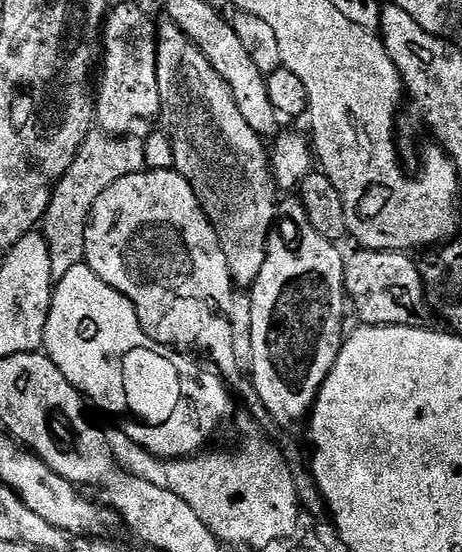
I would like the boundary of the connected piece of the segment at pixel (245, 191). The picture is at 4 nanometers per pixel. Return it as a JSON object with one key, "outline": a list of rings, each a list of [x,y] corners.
{"outline":[[[165,22],[165,25],[160,25],[159,39],[158,39],[158,80],[159,80],[159,94],[162,96],[162,106],[160,115],[165,118],[164,127],[167,129],[168,136],[173,141],[174,148],[174,164],[173,168],[183,178],[189,180],[189,185],[195,190],[197,197],[201,202],[201,208],[205,211],[205,216],[208,217],[213,224],[214,230],[217,232],[221,245],[223,246],[223,254],[227,258],[227,266],[229,273],[233,276],[234,285],[241,290],[252,289],[259,278],[259,272],[263,268],[265,256],[268,254],[271,247],[271,235],[269,231],[273,232],[275,225],[279,220],[278,205],[279,205],[279,189],[277,187],[277,180],[273,176],[271,167],[271,152],[264,144],[262,133],[256,132],[247,124],[247,118],[243,118],[243,114],[239,110],[239,106],[235,102],[232,90],[227,86],[227,82],[215,70],[215,66],[211,66],[211,62],[203,54],[203,50],[199,50],[199,46],[193,43],[192,38],[185,33],[178,24],[172,22]]]}

